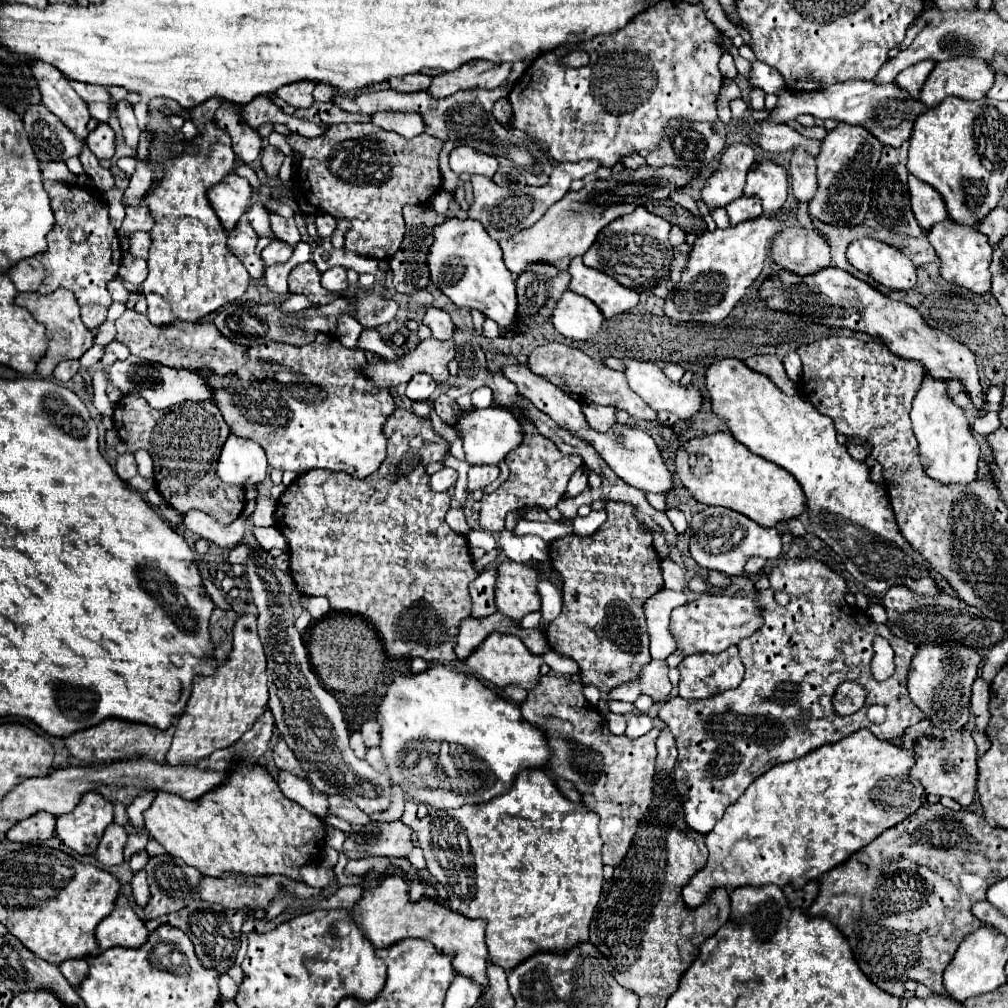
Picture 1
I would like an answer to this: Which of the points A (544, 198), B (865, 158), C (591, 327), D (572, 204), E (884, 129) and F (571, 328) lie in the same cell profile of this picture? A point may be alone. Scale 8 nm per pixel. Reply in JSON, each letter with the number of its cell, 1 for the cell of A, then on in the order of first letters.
{"A":1,"B":2,"C":3,"D":4,"E":5,"F":3}

